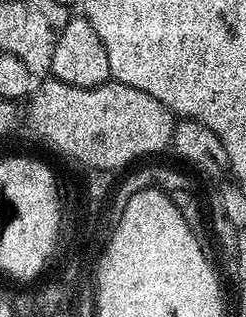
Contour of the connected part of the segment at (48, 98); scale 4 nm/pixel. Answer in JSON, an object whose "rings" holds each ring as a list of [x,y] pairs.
{"rings":[[[51,77],[43,85],[36,86],[28,100],[29,119],[36,135],[49,143],[59,152],[99,173],[114,173],[133,162],[135,159],[167,151],[172,139],[175,124],[174,115],[156,98],[134,89],[133,86],[108,81],[101,86],[79,87],[65,85],[64,82]]]}

